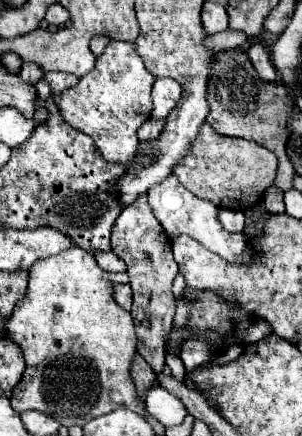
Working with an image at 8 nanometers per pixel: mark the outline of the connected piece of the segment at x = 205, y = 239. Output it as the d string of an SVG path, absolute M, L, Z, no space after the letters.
M172 174L172 178L166 178L166 182L162 182L162 184L158 184L158 186L148 190L148 204L152 206L154 216L158 218L158 222L162 224L164 232L170 238L186 234L186 236L198 240L210 252L214 252L220 258L224 258L226 262L232 262L232 264L240 264L242 262L240 256L242 256L242 250L246 248L244 234L230 234L230 232L222 230L222 226L218 226L218 208L212 202L206 202L206 200L196 198L194 194L190 194L178 182L178 178L174 174Z

